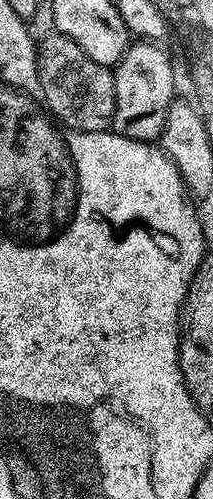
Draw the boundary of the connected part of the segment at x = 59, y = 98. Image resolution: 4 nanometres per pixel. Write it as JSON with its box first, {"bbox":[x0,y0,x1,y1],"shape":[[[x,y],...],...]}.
{"bbox":[37,34,115,133],"shape":[[[50,34],[37,44],[39,91],[47,111],[72,133],[106,132],[115,120],[115,73],[106,64],[93,62],[77,42],[67,36]]]}

